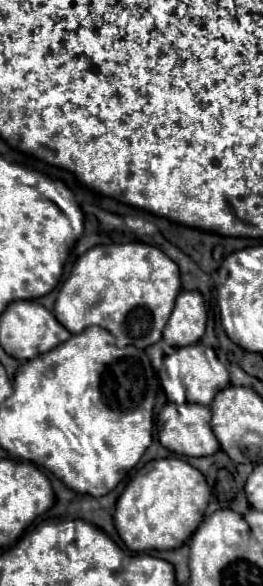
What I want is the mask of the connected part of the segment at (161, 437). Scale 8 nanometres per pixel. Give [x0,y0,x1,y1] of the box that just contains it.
[157,403,220,457]

